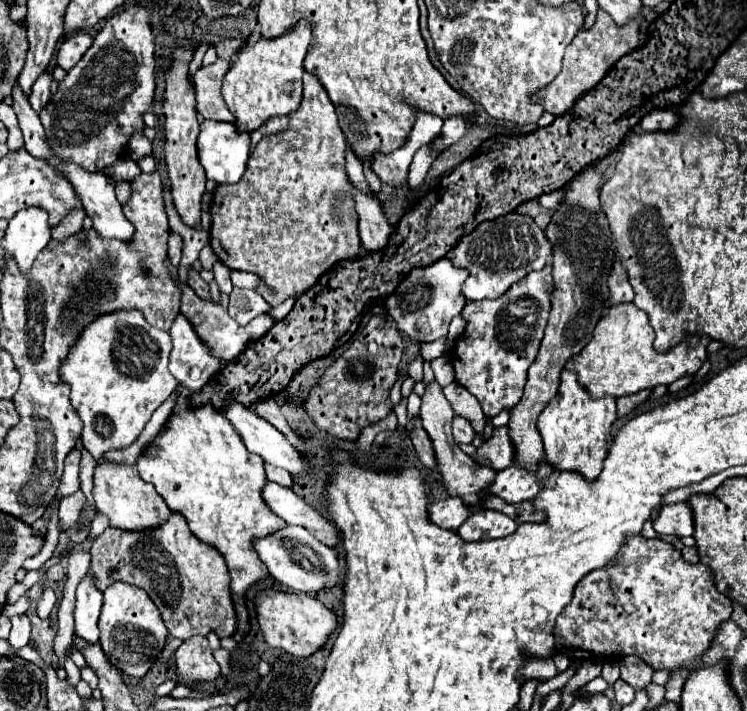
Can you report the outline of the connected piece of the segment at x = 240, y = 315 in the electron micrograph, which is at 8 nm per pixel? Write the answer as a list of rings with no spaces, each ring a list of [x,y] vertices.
[[[233,288],[231,296],[229,296],[229,308],[227,312],[241,324],[249,324],[253,318],[257,318],[259,314],[265,314],[271,306],[255,292],[255,290],[239,290]]]

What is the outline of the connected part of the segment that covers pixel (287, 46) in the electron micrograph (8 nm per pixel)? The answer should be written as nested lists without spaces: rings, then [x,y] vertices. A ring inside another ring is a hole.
[[[301,20],[289,34],[281,38],[261,38],[259,42],[239,50],[237,60],[223,82],[223,98],[235,116],[237,130],[251,134],[271,118],[287,116],[299,108],[303,98],[303,58],[307,54],[309,42],[311,26]]]

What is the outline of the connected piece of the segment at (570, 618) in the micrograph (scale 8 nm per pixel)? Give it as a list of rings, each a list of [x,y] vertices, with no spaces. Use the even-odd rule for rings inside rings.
[[[641,534],[625,538],[621,554],[613,558],[601,570],[589,572],[581,582],[577,582],[573,600],[561,616],[557,616],[553,636],[555,652],[562,652],[571,661],[584,661],[597,656],[611,656],[615,660],[625,656],[637,656],[645,660],[655,670],[659,668],[681,668],[689,660],[701,656],[717,630],[717,626],[731,616],[731,600],[717,592],[713,584],[713,574],[703,564],[689,564],[683,560],[681,552],[675,550],[669,542],[647,539]]]

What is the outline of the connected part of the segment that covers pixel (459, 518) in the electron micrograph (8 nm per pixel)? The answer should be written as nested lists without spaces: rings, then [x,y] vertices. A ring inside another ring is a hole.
[[[447,498],[429,506],[429,520],[453,532],[469,518],[469,514],[473,514],[473,508],[465,506],[461,498]]]

